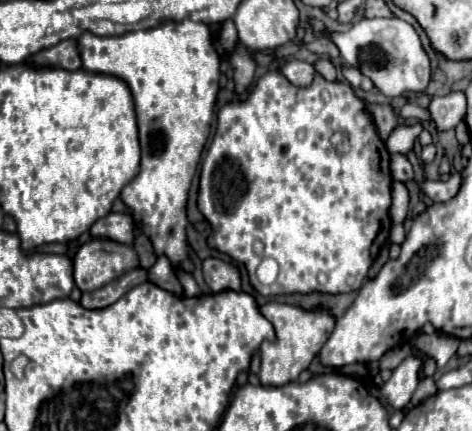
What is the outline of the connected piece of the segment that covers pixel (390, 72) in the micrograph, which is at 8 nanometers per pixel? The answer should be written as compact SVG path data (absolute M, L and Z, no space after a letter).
M395 17L363 19L355 23L349 31L327 31L321 19L311 19L311 27L315 37L331 39L341 51L341 59L347 65L357 67L363 75L367 75L385 97L397 97L407 91L425 91L431 77L429 59L421 47L417 31L409 23Z

